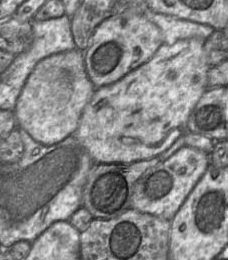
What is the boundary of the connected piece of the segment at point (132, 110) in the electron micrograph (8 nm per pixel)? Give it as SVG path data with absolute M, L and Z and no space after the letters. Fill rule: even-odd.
M195 37L181 39L173 44L162 44L148 61L129 72L120 80L115 83L96 88L92 99L85 106L82 112L78 128L73 134L77 141L86 149L95 164L130 164L136 161L151 159L165 152L180 136L188 132L187 122L189 116L202 95L209 88L208 71L210 69L210 65L207 62L204 45L205 40Z

